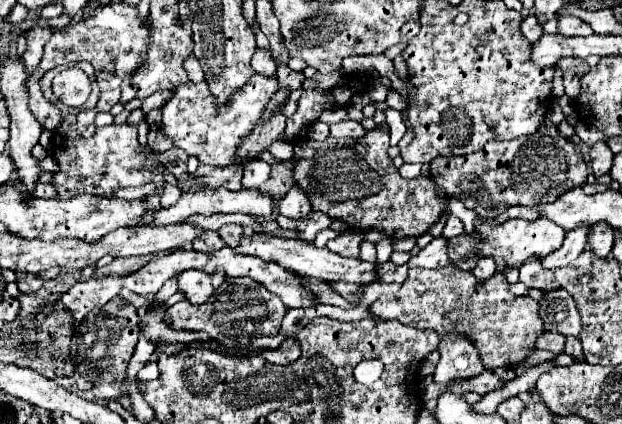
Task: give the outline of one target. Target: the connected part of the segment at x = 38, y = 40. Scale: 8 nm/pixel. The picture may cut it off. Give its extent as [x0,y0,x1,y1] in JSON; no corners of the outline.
[24,24,52,74]

